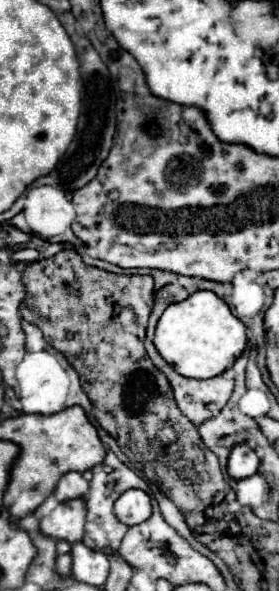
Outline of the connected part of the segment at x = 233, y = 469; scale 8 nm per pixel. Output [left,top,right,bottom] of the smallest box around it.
[227,444,261,480]

